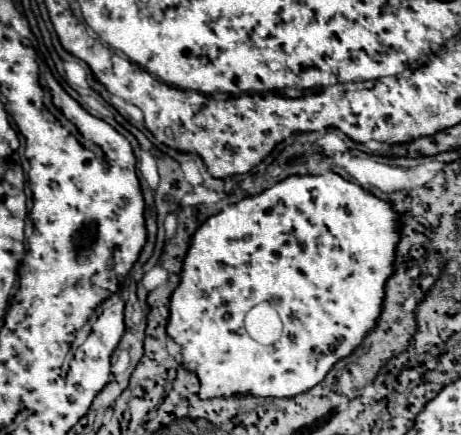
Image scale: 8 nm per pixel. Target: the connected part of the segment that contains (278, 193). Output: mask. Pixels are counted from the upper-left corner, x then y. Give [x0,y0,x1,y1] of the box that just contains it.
[167,171,403,399]

